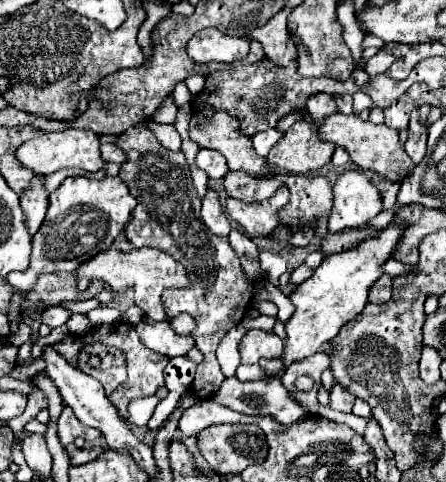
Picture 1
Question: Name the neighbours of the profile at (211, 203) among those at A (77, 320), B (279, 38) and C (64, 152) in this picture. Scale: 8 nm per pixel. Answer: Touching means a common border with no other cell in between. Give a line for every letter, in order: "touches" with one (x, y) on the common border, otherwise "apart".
A: apart
B: apart
C: apart

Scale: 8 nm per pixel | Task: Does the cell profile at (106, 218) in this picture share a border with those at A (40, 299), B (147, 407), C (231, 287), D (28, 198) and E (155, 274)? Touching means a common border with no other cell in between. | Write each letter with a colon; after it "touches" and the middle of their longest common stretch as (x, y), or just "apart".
A: touches (46, 272)
B: apart
C: touches (131, 196)
D: touches (43, 217)
E: touches (91, 258)

